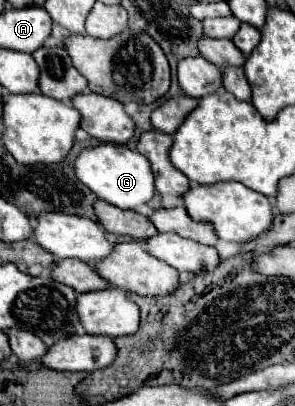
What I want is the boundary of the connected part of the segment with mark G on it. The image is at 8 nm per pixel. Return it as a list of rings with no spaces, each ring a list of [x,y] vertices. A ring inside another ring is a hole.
[[[101,143],[83,151],[75,161],[75,173],[99,199],[121,209],[137,209],[149,203],[155,195],[155,175],[151,165],[143,155],[139,155],[139,151],[133,151],[127,145]]]

